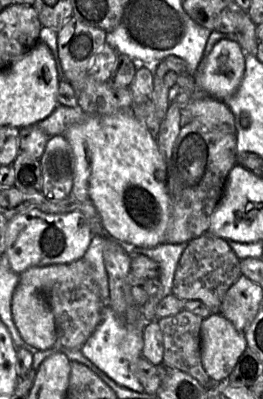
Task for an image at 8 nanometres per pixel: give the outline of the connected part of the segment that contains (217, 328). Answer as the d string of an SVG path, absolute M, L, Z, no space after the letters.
M210 314L201 325L201 359L202 364L213 382L226 382L240 356L247 349L244 331L236 327L221 314Z

